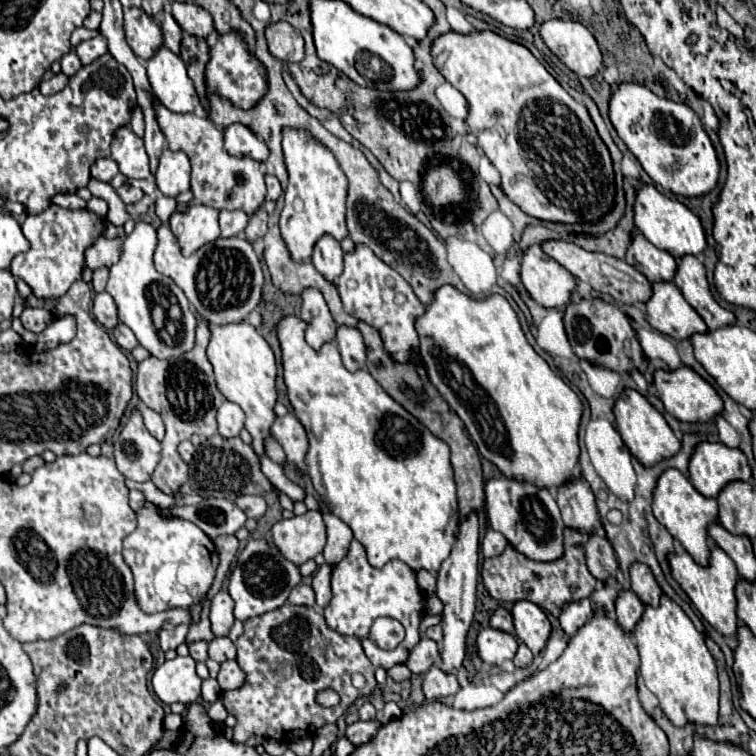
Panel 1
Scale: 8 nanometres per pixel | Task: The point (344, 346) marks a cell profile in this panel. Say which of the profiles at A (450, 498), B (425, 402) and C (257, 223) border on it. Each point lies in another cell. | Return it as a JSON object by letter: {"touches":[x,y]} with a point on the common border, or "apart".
{"A":{"touches":[343,362]},"B":{"touches":[361,335]},"C":"apart"}

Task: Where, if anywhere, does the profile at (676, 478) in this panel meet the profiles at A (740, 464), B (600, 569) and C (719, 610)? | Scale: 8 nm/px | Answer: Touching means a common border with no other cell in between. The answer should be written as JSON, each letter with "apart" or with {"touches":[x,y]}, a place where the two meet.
{"A":{"touches":[697,489]},"B":"apart","C":{"touches":[694,559]}}

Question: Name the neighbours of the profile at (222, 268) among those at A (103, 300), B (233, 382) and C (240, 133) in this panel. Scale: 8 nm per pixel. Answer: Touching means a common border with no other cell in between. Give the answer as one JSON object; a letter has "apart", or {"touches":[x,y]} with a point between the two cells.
{"A":"apart","B":{"touches":[227,324]},"C":"apart"}

